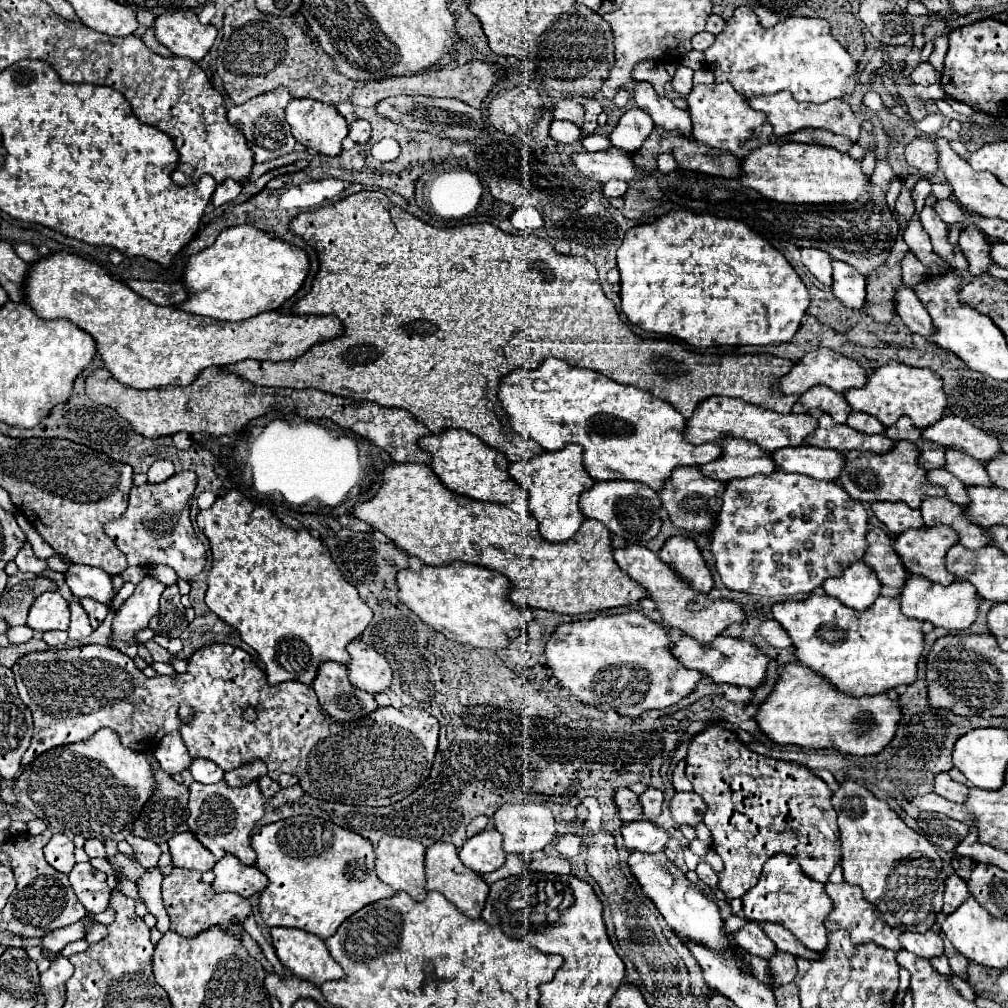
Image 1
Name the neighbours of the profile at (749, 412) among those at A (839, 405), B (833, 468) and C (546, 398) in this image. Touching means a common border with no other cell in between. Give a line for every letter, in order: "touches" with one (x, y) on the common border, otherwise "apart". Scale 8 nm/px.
A: touches (799, 413)
B: touches (787, 446)
C: touches (690, 442)

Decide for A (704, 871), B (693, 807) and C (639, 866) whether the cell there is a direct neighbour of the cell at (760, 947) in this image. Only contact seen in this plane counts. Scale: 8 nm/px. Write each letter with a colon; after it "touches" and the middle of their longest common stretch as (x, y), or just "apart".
A: apart
B: apart
C: touches (736, 943)

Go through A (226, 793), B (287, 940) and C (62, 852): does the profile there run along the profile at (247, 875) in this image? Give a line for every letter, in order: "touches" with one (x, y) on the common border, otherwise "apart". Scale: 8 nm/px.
A: touches (237, 858)
B: apart
C: apart

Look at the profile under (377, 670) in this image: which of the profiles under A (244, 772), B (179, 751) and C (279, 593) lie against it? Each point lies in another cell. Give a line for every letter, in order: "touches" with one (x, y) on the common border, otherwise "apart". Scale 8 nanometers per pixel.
A: apart
B: apart
C: touches (347, 649)

